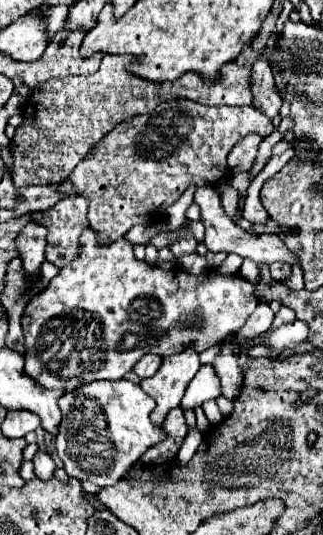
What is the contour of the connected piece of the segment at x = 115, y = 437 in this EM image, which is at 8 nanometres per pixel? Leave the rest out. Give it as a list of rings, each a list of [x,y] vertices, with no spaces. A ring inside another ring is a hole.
[[[92,381],[88,385],[80,385],[76,391],[68,391],[60,397],[60,409],[62,409],[62,423],[58,427],[56,435],[56,451],[58,457],[64,463],[64,469],[70,477],[76,477],[80,481],[90,481],[94,485],[106,487],[114,485],[138,459],[140,455],[160,443],[164,439],[164,433],[160,427],[152,425],[150,411],[154,409],[154,399],[148,397],[140,385],[132,381]]]

